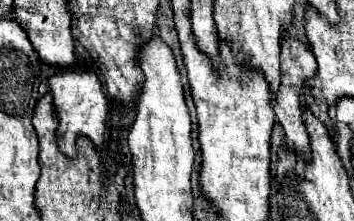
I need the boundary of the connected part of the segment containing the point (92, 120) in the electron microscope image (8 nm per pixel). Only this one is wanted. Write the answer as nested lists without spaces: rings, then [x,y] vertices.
[[[61,73],[55,77],[49,77],[47,81],[49,93],[53,97],[53,105],[55,105],[55,113],[59,119],[59,127],[57,127],[57,143],[59,149],[73,159],[77,155],[75,143],[77,137],[89,137],[93,141],[95,147],[101,147],[105,141],[105,131],[107,131],[107,121],[109,121],[109,99],[99,83],[99,79],[95,77],[95,73]]]

